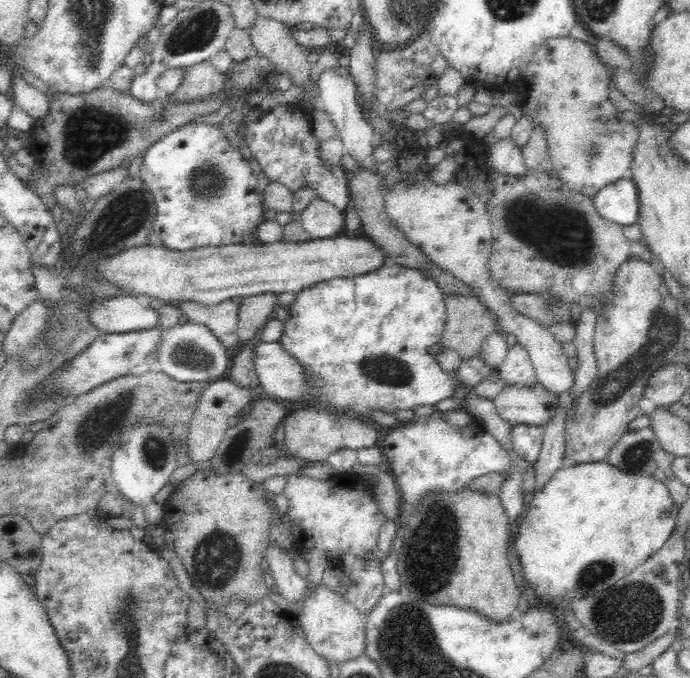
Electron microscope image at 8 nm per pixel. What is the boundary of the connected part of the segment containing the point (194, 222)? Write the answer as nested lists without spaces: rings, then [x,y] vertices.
[[[188,122],[168,132],[142,154],[138,175],[156,205],[152,233],[160,238],[162,246],[167,249],[187,251],[209,246],[242,244],[265,220],[266,208],[262,205],[262,194],[257,187],[257,175],[253,173],[248,160],[227,141],[218,124]]]

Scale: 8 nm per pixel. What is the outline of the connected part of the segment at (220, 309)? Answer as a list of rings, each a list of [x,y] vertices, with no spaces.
[[[232,299],[214,306],[196,302],[179,302],[177,307],[189,322],[206,326],[226,350],[239,347],[239,307]]]

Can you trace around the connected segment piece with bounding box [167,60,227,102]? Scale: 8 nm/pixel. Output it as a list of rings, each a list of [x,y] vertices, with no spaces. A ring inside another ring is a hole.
[[[205,60],[194,67],[187,67],[180,86],[167,98],[174,102],[204,100],[220,94],[226,84],[224,74],[216,70],[209,60]]]

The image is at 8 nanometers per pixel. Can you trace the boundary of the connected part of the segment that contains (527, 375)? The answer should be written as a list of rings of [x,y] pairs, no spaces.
[[[518,343],[513,348],[508,349],[498,371],[505,385],[531,387],[538,383],[528,351]]]

